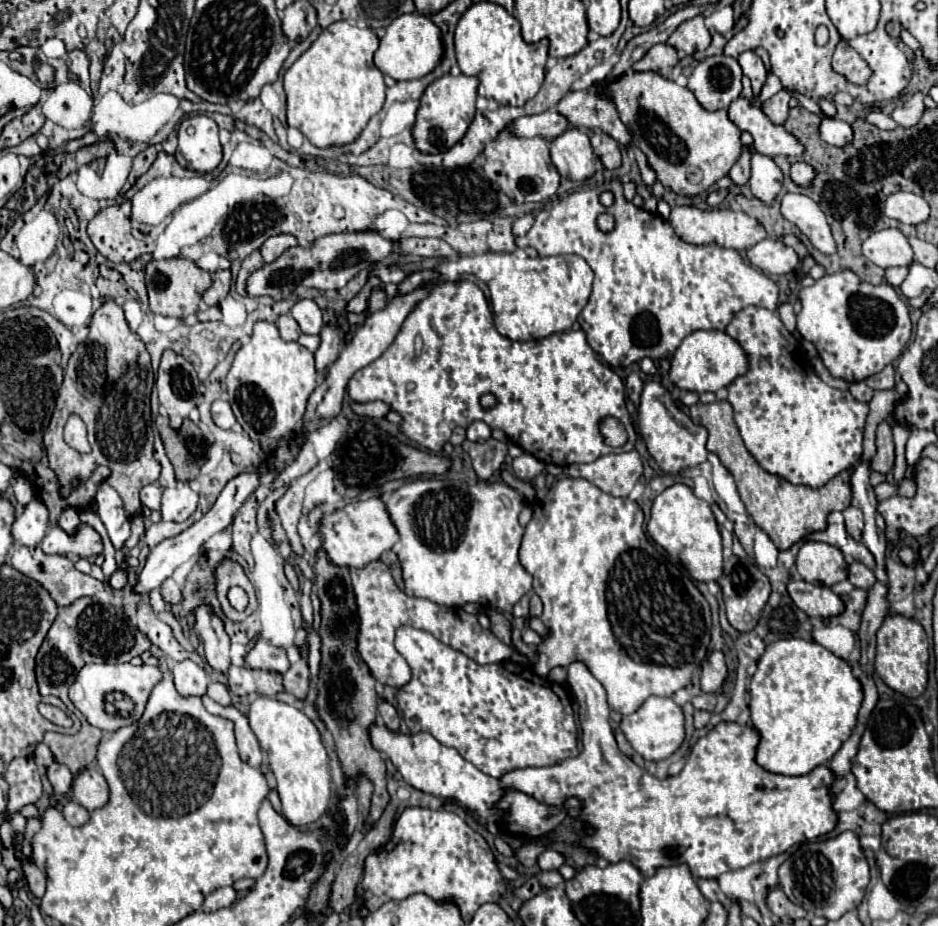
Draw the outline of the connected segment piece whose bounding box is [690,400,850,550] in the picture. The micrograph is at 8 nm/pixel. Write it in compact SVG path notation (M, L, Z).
M718 400L714 404L696 404L690 408L690 418L694 424L700 424L708 430L708 452L716 454L720 462L728 468L732 474L738 494L746 506L746 512L754 520L758 528L762 528L770 540L774 540L778 550L788 550L792 544L802 540L806 534L812 534L816 530L824 530L826 516L834 510L842 510L850 504L850 490L848 490L848 474L842 472L836 478L832 478L822 488L808 488L808 486L796 486L790 484L778 476L772 476L764 472L758 462L752 458L752 454L746 450L736 422L732 414L732 406L726 400Z

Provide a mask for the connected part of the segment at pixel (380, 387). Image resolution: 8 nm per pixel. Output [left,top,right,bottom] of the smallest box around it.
[348,268,637,466]

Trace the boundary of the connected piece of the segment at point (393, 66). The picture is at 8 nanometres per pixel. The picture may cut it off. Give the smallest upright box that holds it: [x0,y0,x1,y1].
[374,12,442,80]

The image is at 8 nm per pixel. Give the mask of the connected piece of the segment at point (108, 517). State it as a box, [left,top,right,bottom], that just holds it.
[96,482,130,550]

